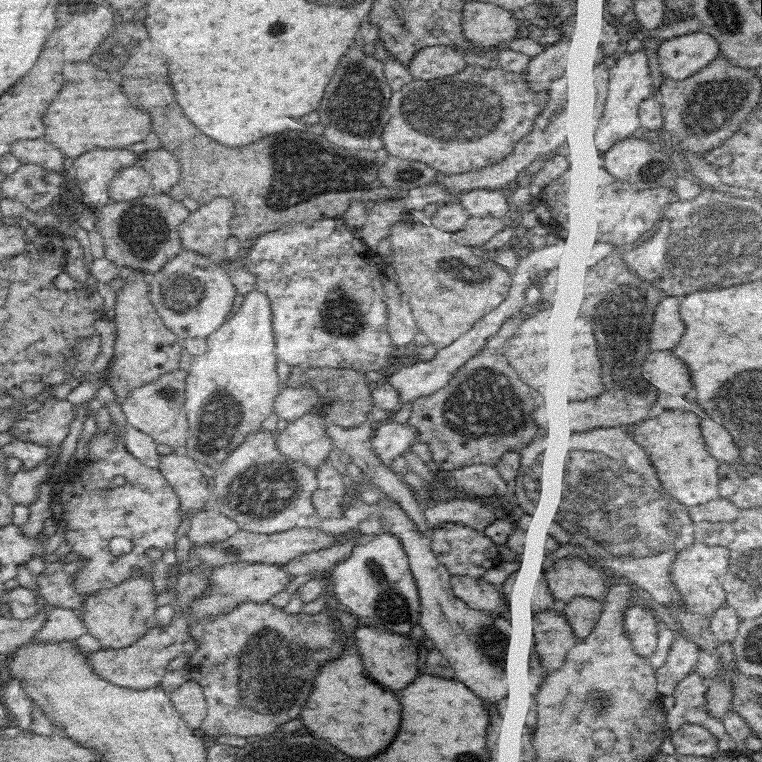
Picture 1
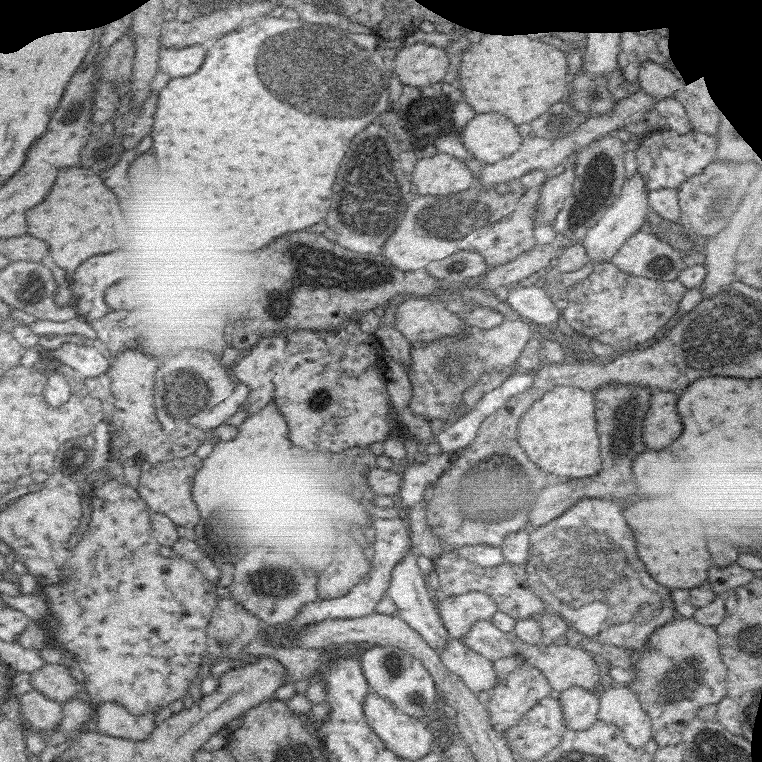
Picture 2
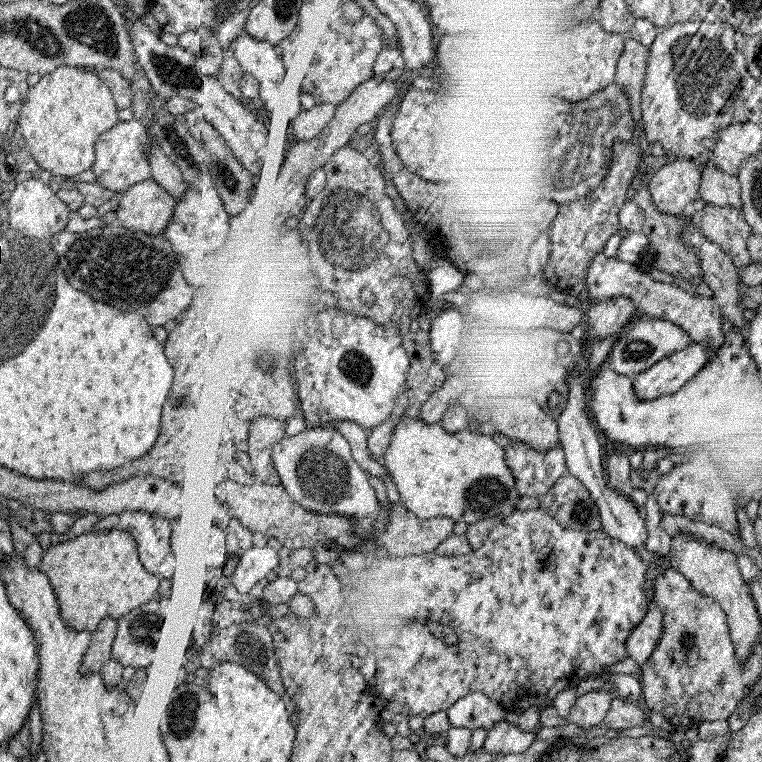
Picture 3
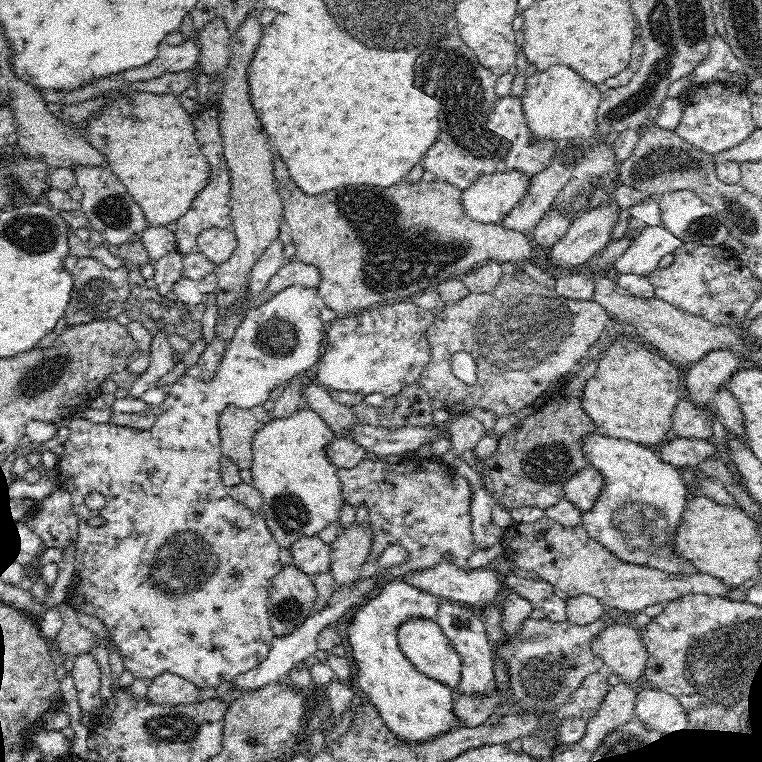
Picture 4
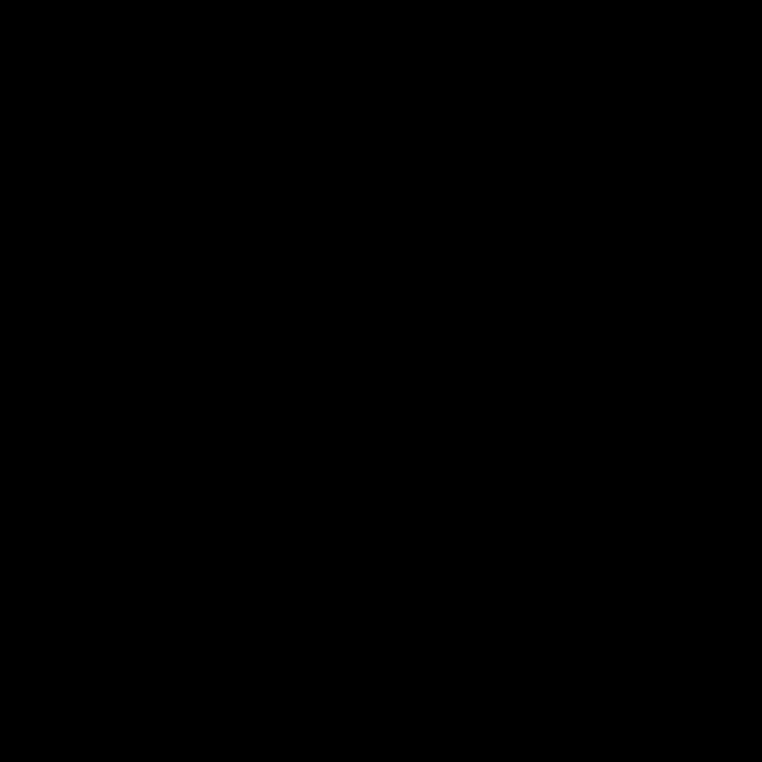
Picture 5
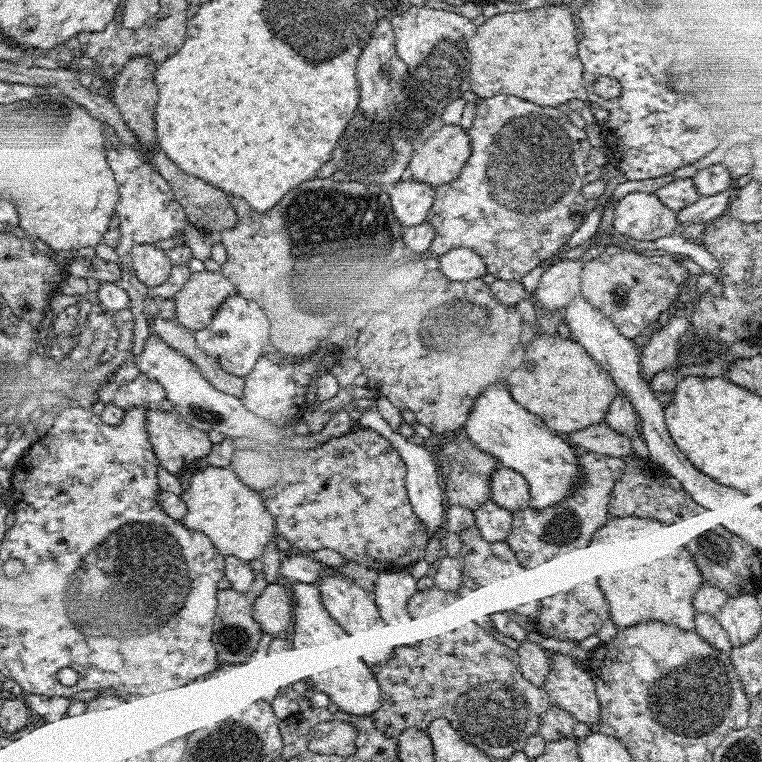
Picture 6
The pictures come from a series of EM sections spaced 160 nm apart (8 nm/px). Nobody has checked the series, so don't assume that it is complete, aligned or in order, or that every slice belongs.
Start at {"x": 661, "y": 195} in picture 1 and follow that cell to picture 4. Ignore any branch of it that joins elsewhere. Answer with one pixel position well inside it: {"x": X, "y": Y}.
{"x": 721, "y": 290}

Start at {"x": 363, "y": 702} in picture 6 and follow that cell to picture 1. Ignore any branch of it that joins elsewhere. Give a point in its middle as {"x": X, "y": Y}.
{"x": 349, "y": 710}

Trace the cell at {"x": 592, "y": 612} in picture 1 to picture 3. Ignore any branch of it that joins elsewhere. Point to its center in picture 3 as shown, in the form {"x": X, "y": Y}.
{"x": 716, "y": 185}

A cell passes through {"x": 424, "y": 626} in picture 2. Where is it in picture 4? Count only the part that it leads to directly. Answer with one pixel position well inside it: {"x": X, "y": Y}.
{"x": 485, "y": 534}

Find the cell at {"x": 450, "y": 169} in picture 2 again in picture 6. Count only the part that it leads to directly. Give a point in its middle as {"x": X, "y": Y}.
{"x": 439, "y": 159}

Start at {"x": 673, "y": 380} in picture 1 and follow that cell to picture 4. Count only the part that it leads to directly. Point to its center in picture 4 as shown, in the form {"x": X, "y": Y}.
{"x": 684, "y": 451}

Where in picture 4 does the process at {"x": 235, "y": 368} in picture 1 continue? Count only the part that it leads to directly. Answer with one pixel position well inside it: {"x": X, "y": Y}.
{"x": 300, "y": 486}

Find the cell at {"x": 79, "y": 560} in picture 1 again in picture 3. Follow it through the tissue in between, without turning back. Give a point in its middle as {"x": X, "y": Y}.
{"x": 588, "y": 710}

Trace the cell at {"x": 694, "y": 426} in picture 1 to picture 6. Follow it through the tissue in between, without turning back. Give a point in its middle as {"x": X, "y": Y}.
{"x": 643, "y": 577}

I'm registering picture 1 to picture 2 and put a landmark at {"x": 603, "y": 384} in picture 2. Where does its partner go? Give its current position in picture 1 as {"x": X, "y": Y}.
{"x": 595, "y": 293}

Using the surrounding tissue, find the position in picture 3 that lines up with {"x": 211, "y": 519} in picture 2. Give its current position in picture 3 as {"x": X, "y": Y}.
{"x": 455, "y": 500}

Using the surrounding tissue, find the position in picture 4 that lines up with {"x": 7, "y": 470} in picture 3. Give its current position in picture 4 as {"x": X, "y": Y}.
{"x": 257, "y": 48}

